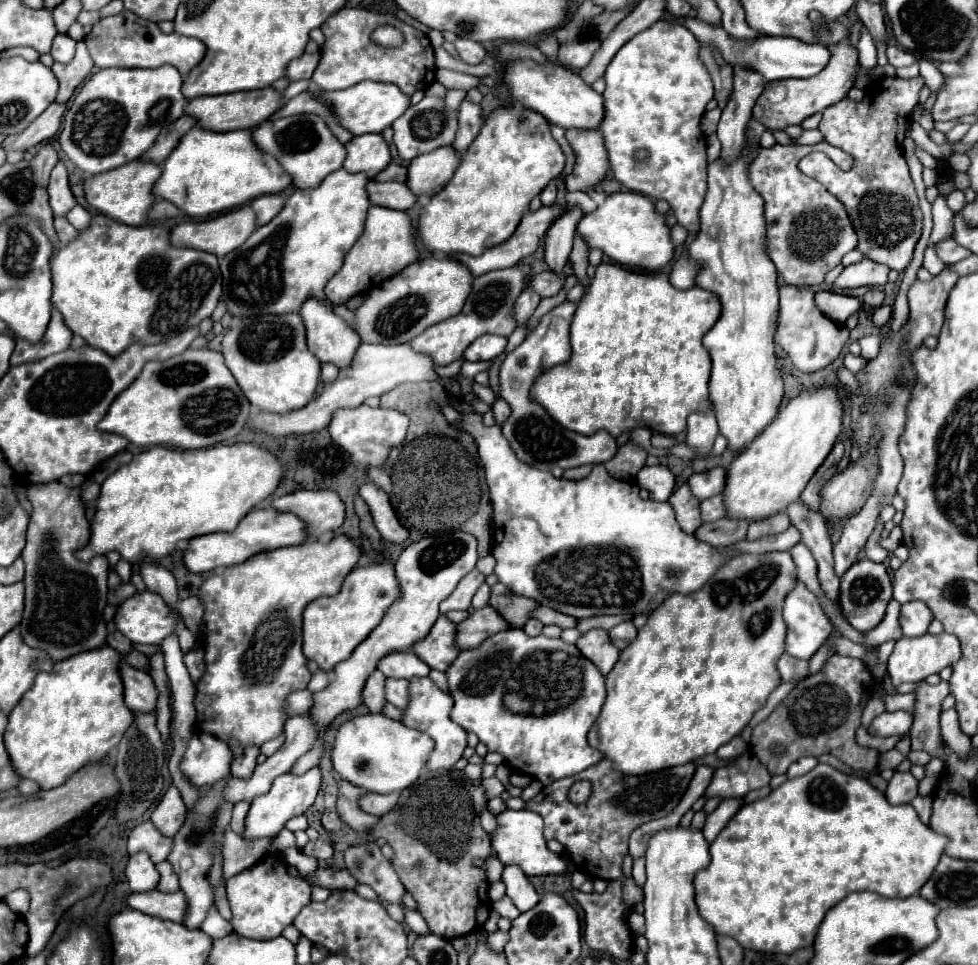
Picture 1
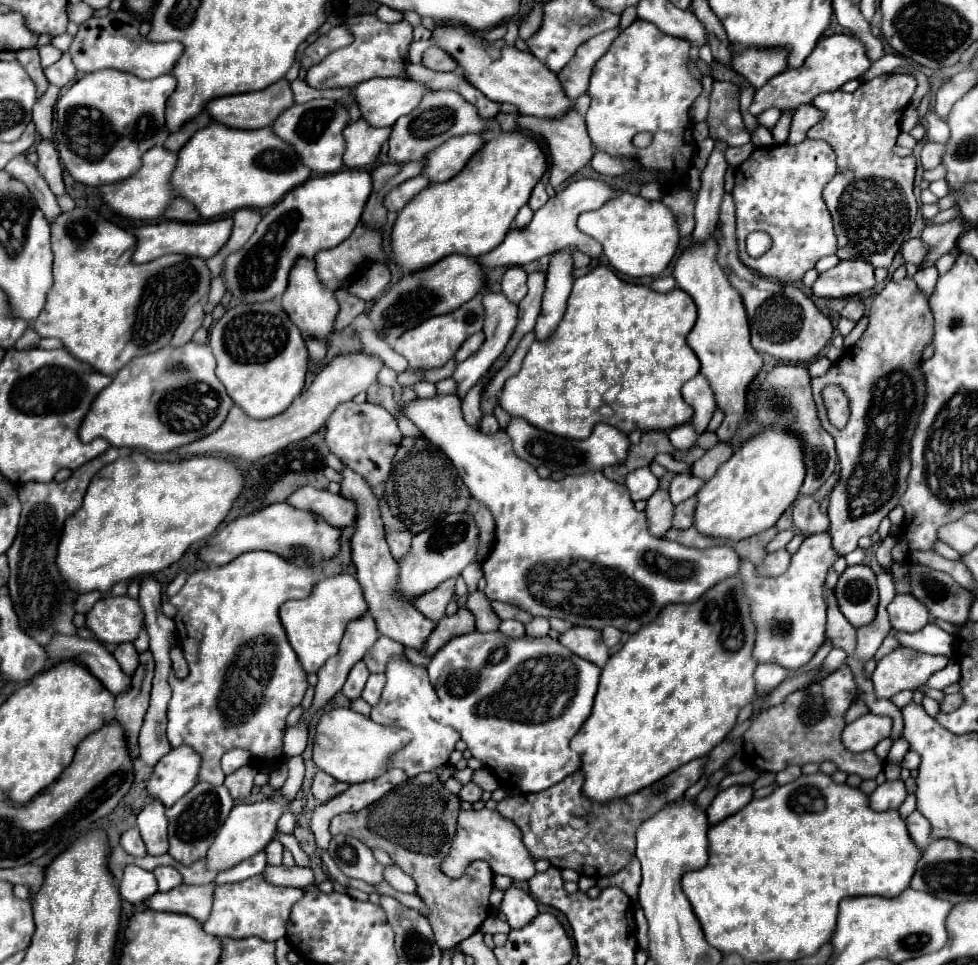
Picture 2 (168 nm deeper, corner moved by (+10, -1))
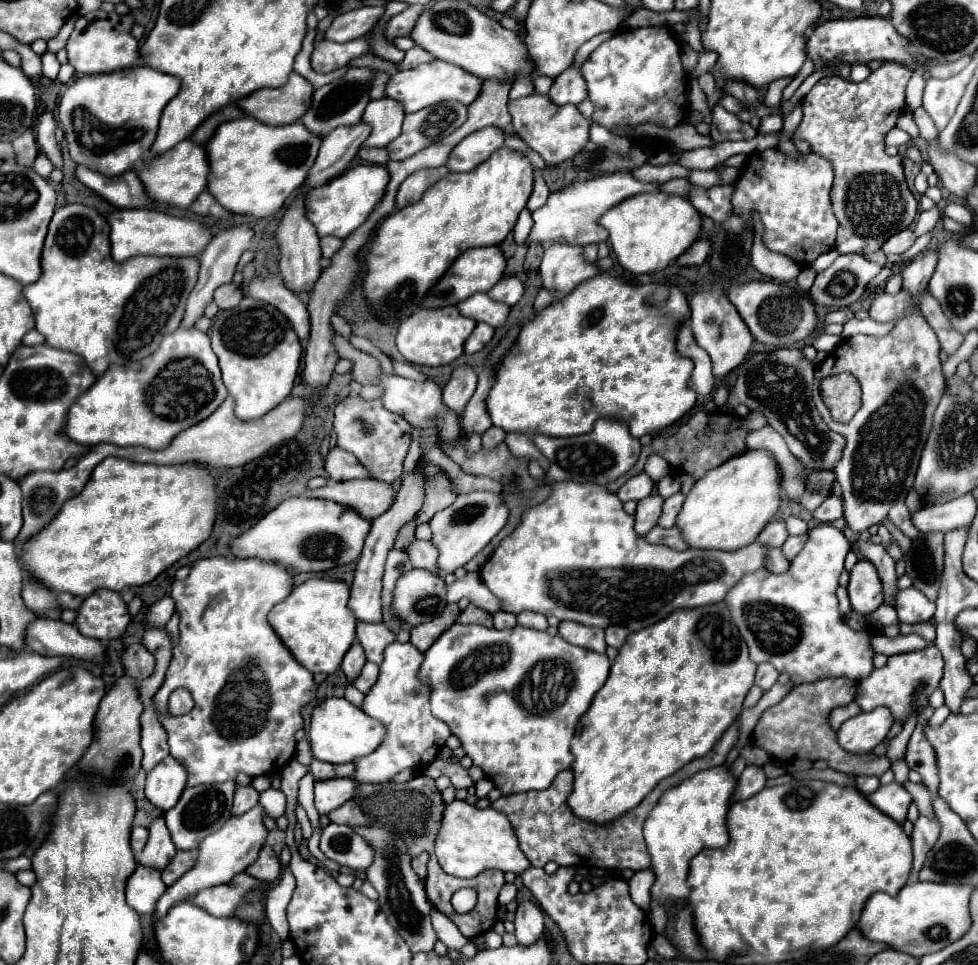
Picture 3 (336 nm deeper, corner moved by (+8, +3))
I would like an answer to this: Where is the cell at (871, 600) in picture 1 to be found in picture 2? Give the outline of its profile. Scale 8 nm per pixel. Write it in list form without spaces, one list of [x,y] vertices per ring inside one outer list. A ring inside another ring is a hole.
[[[852,565],[836,583],[836,599],[842,615],[858,629],[874,621],[878,607],[876,573],[868,565]]]

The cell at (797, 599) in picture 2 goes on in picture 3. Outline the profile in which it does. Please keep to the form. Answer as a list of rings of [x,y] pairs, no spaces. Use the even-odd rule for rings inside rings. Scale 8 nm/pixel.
[[[828,523],[814,527],[808,533],[810,537],[804,549],[794,557],[786,573],[776,575],[770,573],[768,569],[758,569],[754,573],[748,573],[734,589],[730,589],[730,593],[724,597],[724,603],[730,609],[732,621],[742,633],[750,649],[750,659],[754,663],[772,663],[780,673],[788,673],[790,681],[796,685],[814,683],[826,677],[846,677],[846,679],[860,681],[874,671],[874,663],[872,663],[874,649],[870,643],[870,637],[874,633],[868,631],[866,627],[862,631],[850,629],[840,617],[838,597],[836,597],[838,577],[844,569],[844,559],[846,553],[852,549],[852,543],[844,537],[842,531],[838,531]]]

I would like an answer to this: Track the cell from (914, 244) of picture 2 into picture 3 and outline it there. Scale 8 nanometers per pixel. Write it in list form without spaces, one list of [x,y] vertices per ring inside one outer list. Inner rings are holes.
[[[904,229],[904,231],[898,231],[894,237],[890,237],[884,245],[882,245],[882,251],[888,255],[888,253],[904,253],[906,249],[912,247],[912,237],[914,233],[910,229]]]

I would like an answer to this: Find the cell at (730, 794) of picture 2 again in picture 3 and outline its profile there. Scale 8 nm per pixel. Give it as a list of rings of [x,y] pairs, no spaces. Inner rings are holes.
[[[746,765],[746,769],[740,775],[738,791],[734,793],[734,801],[744,801],[756,793],[760,793],[766,787],[766,775],[764,769],[758,765]]]

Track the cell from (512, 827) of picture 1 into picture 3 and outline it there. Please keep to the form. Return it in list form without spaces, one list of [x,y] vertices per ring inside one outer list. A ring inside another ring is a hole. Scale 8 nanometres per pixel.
[[[458,799],[444,807],[442,825],[436,835],[436,857],[440,861],[440,867],[448,875],[466,879],[486,869],[500,869],[504,873],[512,871],[520,875],[524,869],[530,867],[530,861],[518,847],[510,821],[502,813],[494,811],[492,807],[478,809],[476,805]]]

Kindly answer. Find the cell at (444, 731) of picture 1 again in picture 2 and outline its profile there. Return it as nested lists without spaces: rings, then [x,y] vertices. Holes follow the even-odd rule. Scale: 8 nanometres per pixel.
[[[394,657],[386,667],[386,687],[382,691],[380,703],[372,707],[370,719],[382,725],[408,729],[414,735],[412,741],[390,761],[390,767],[400,767],[408,777],[416,777],[418,773],[434,771],[438,767],[448,765],[450,753],[456,749],[456,743],[460,741],[460,733],[456,733],[452,727],[442,727],[430,717],[430,705],[434,703],[436,691],[428,681],[426,667],[412,665],[406,657]]]

